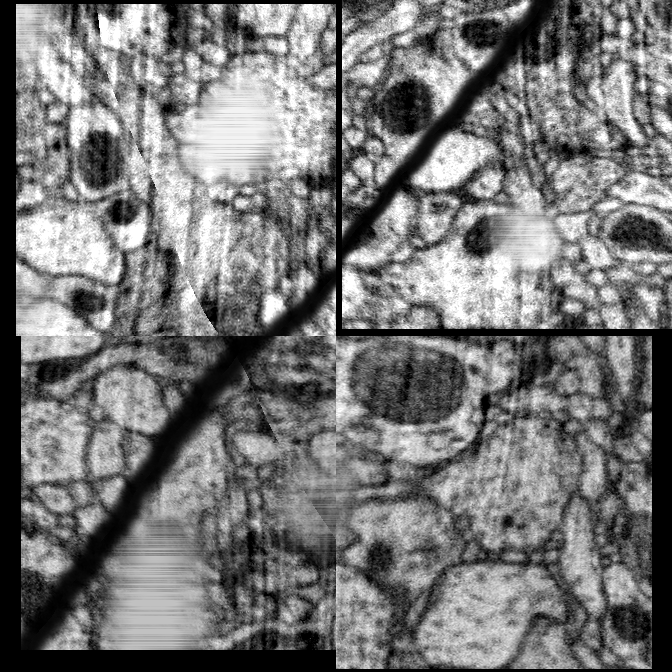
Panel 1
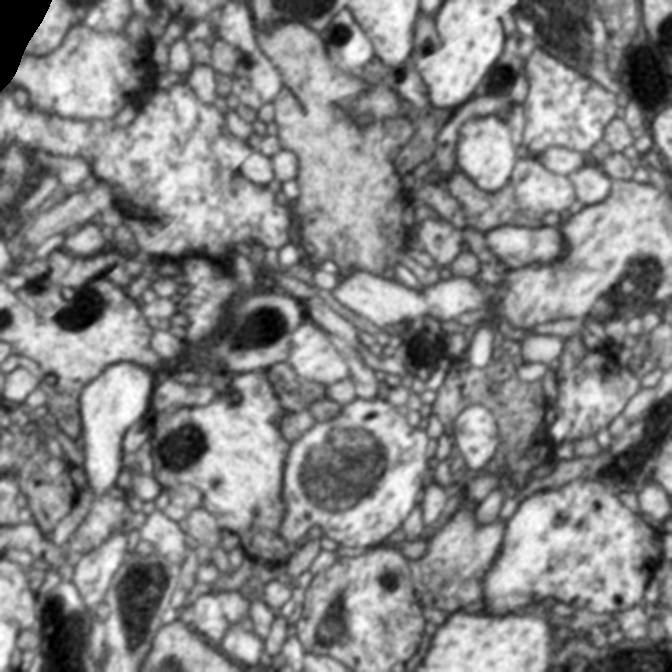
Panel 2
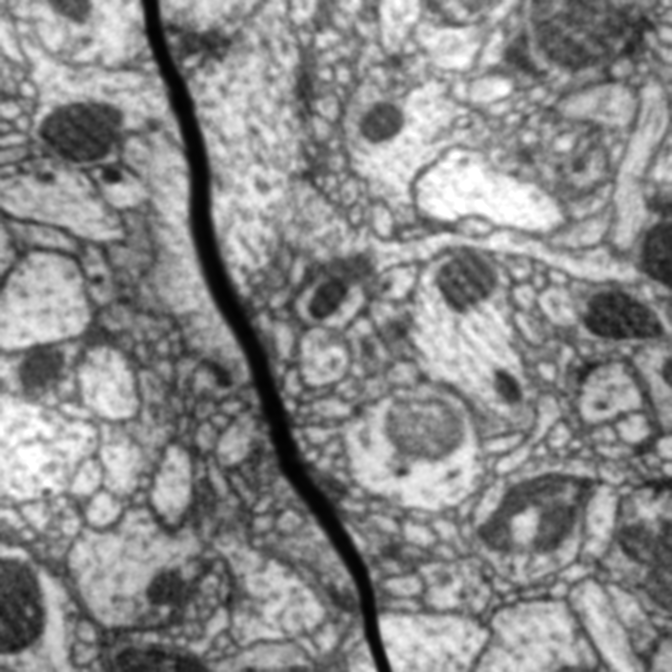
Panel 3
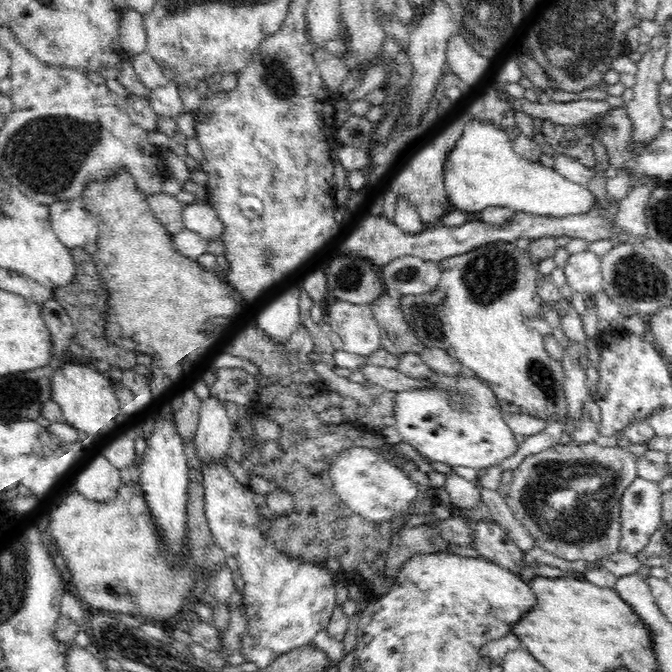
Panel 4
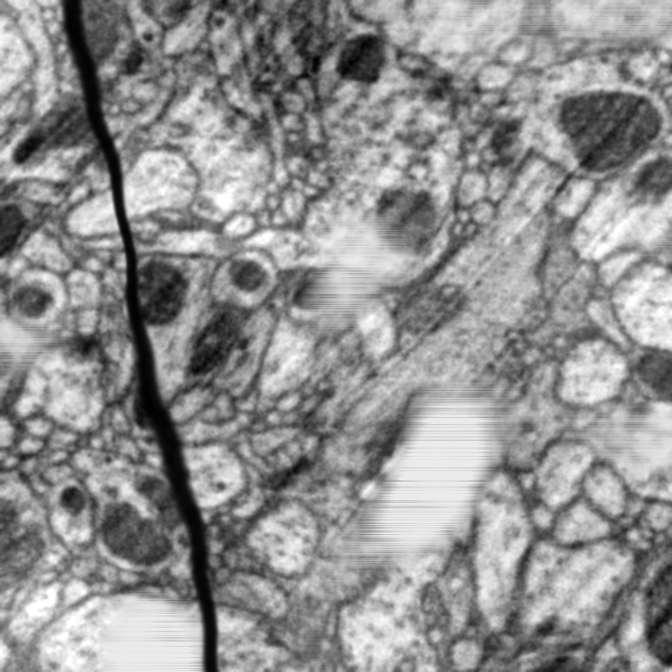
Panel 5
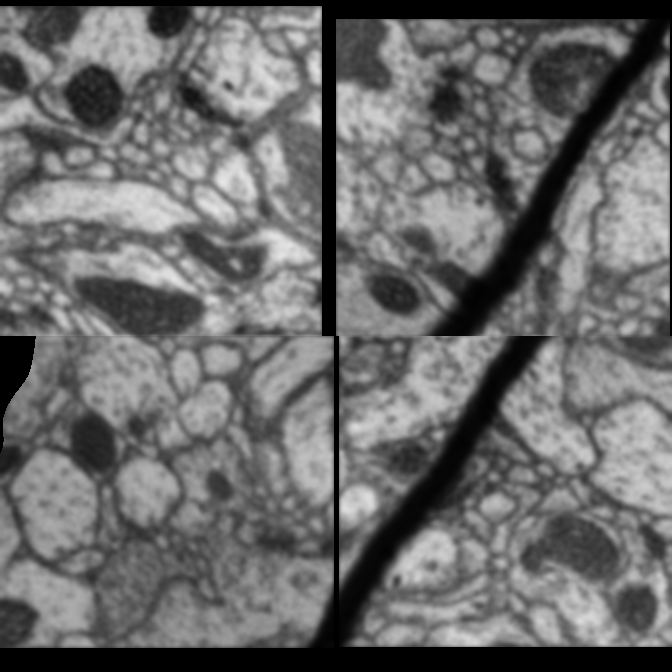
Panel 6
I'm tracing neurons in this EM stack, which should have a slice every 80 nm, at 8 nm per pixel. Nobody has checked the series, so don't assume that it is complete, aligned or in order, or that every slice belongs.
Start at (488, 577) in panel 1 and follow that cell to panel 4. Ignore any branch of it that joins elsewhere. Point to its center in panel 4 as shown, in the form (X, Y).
(581, 627)

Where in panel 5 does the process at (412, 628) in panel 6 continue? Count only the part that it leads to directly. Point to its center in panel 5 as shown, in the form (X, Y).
(189, 405)

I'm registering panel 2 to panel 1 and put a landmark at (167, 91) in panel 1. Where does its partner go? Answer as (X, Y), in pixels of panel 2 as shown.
(235, 46)

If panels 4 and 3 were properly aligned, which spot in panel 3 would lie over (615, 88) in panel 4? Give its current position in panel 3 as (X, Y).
(630, 63)

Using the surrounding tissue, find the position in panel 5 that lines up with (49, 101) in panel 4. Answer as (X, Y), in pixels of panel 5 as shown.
(621, 78)

